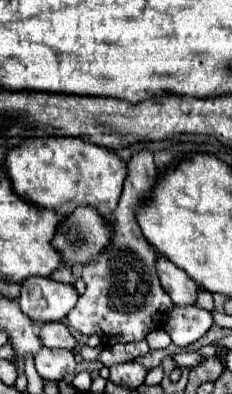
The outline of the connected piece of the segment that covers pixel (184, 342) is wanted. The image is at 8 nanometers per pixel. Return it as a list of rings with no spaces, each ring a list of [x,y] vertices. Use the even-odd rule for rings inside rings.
[[[175,306],[167,314],[167,322],[163,330],[171,336],[175,346],[183,348],[197,342],[211,328],[211,324],[213,324],[211,312],[199,306],[185,306],[185,308]]]

